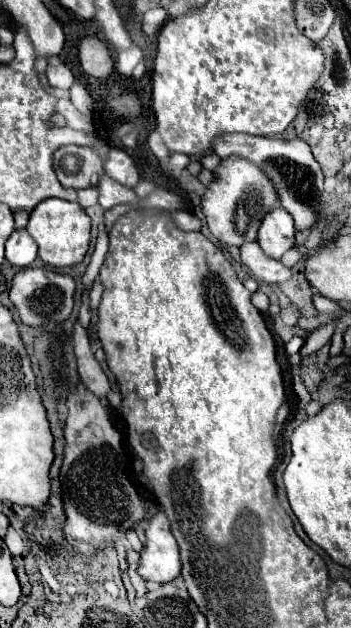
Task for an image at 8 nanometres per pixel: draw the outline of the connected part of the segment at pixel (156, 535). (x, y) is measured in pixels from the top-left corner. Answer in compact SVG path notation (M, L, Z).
M158 512L152 518L146 536L148 542L140 558L138 574L144 580L152 580L158 584L172 582L182 572L182 560L178 542L170 530L170 520L166 518L166 514Z

